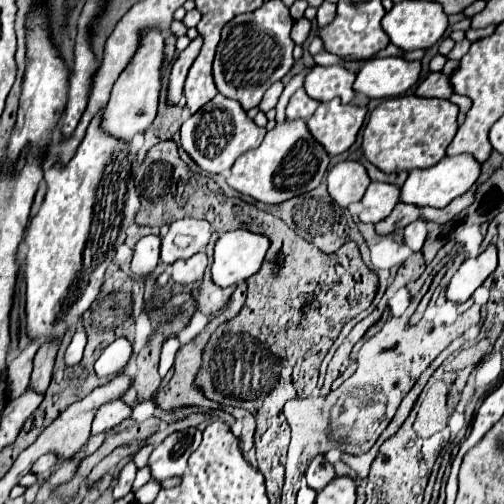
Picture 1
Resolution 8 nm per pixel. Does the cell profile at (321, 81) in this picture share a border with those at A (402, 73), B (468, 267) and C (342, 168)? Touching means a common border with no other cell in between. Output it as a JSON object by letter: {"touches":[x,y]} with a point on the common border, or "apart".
{"A":{"touches":[352,85]},"B":"apart","C":"apart"}

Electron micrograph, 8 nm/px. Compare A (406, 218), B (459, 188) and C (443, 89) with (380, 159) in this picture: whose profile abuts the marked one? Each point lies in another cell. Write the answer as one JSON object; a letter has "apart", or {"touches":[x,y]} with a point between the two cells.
{"A":"apart","B":{"touches":[427,167]},"C":{"touches":[431,97]}}

